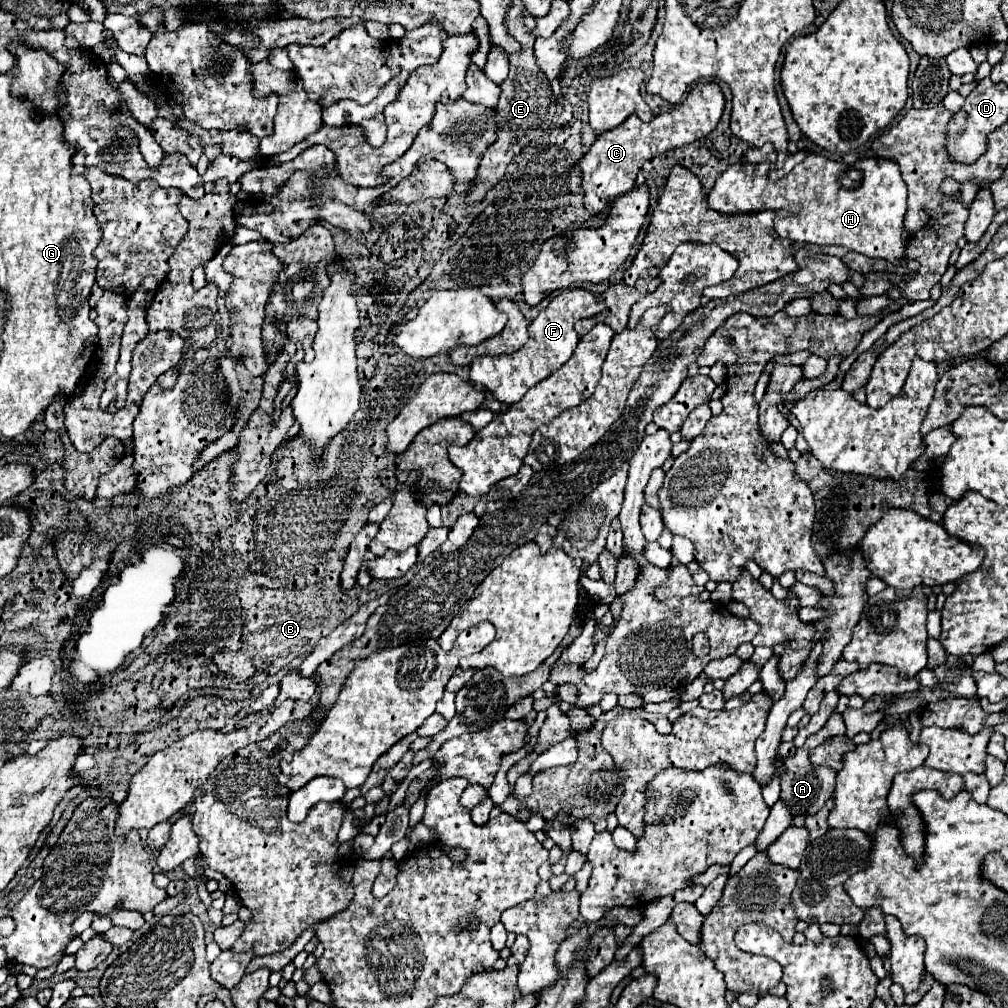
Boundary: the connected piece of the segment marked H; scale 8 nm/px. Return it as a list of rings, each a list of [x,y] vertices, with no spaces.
[[[810,153],[802,163],[798,163],[786,177],[778,181],[768,179],[768,163],[730,165],[728,171],[724,171],[716,179],[716,185],[708,195],[708,205],[710,209],[724,215],[758,213],[764,209],[780,211],[780,217],[776,219],[776,233],[780,237],[786,237],[798,243],[842,245],[850,251],[856,251],[874,259],[886,259],[892,265],[904,265],[906,247],[902,241],[902,221],[906,213],[906,189],[908,187],[902,181],[900,169],[894,161],[870,157],[864,161],[856,161],[854,165],[846,165],[846,163],[834,163],[820,155]]]

